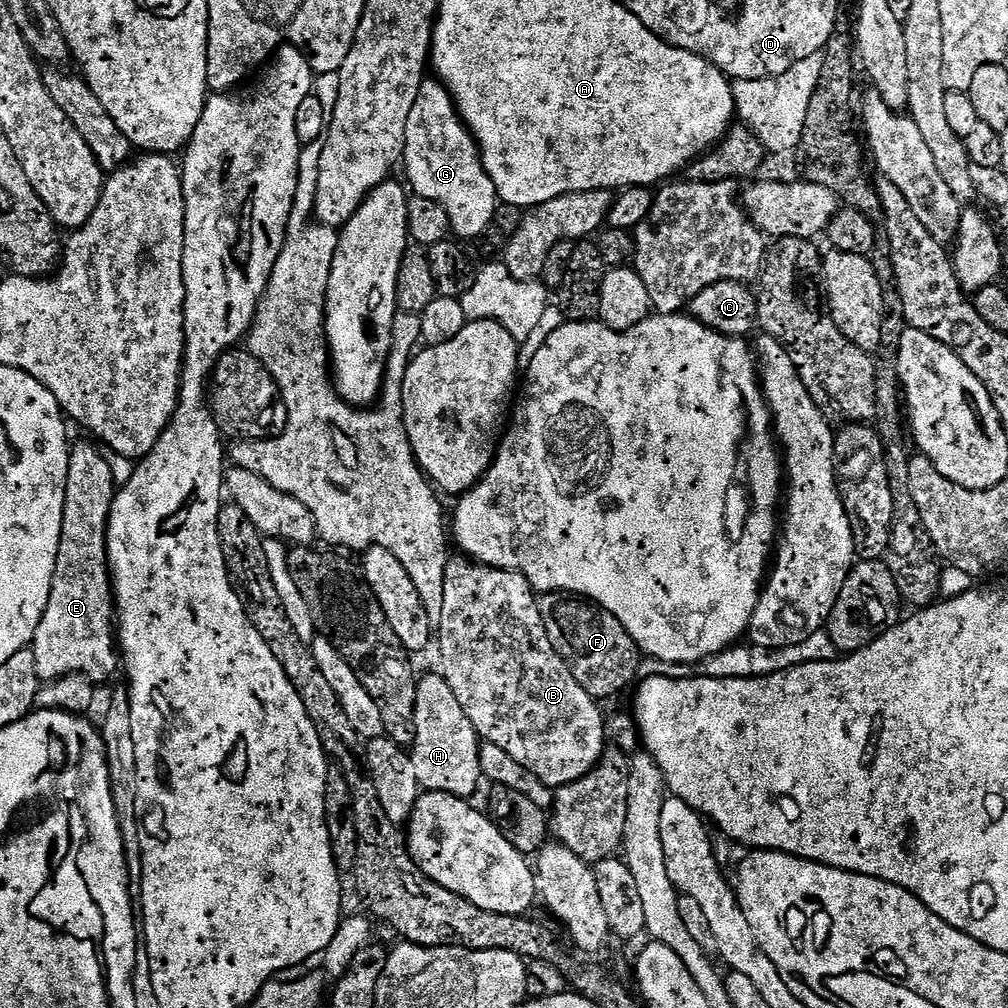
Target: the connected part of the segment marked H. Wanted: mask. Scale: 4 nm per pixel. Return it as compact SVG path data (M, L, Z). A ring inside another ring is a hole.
M443 674L436 676L421 675L416 682L416 709L414 710L414 742L410 746L410 755L414 762L414 774L418 774L421 789L428 792L446 792L451 796L472 798L476 787L482 784L480 770L481 739L476 734L476 727L466 718L466 710L458 702L454 690L446 682Z

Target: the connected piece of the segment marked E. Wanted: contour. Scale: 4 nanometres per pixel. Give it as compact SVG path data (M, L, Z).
M73 443L68 453L58 562L54 566L50 602L46 602L46 610L30 645L36 673L42 682L77 674L93 682L108 682L116 668L118 672L113 580L109 575L107 554L108 519L118 485L109 457L103 456L95 448L97 445L92 444Z

